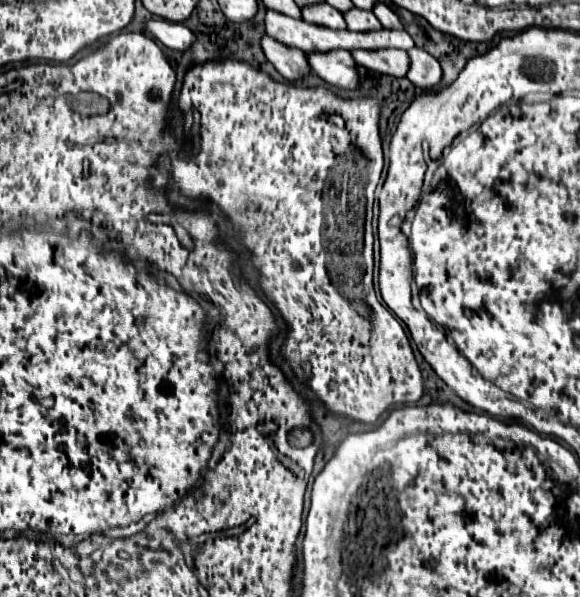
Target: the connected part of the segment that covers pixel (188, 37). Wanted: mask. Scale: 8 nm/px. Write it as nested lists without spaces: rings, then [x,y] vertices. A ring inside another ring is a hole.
[[[151,19],[146,23],[146,28],[167,48],[173,48],[173,50],[185,50],[195,40],[193,32],[187,26],[173,24],[163,19]]]

